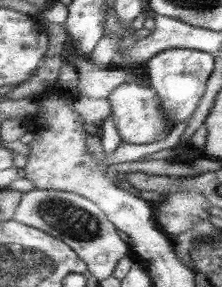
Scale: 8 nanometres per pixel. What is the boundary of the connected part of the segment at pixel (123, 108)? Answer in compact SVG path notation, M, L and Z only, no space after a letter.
M139 83L121 84L109 97L112 115L124 143L145 145L163 141L171 133L170 119L160 103L160 95L151 86Z

